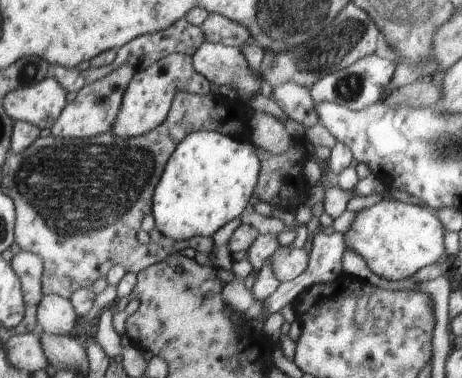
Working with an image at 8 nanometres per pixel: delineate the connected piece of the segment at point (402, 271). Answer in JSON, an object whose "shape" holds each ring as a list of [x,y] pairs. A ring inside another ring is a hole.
{"shape":[[[381,200],[378,204],[364,208],[356,214],[349,230],[344,233],[344,246],[360,254],[373,274],[389,281],[403,280],[418,273],[418,270],[435,264],[444,256],[444,226],[436,212],[425,206],[406,204],[400,200]]]}

